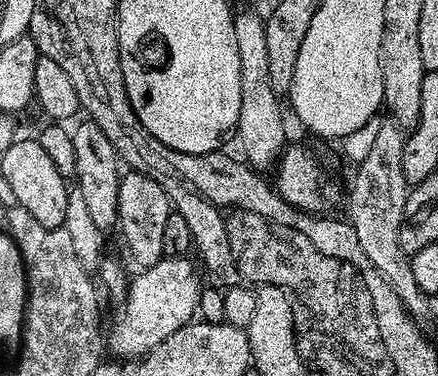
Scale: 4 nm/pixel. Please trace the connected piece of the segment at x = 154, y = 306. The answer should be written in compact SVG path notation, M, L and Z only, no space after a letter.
M167 256L157 260L150 268L142 268L139 276L129 281L126 298L121 305L122 313L114 324L114 329L108 332L108 352L111 357L119 360L136 360L151 352L156 346L168 338L168 334L176 334L184 325L195 319L202 303L203 281L198 281L198 272L194 264L186 256Z

